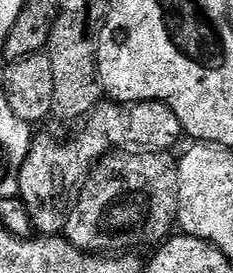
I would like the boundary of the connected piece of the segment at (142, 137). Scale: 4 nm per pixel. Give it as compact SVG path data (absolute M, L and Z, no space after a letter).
M145 100L139 104L102 102L85 117L85 124L86 129L79 136L74 136L63 144L50 136L35 135L27 160L16 170L16 179L19 182L18 195L30 215L33 231L42 236L57 236L65 229L66 214L72 204L72 196L69 196L70 187L72 192L75 185L103 156L115 150L170 152L173 144L184 136L180 118L176 118L170 107L158 100Z

